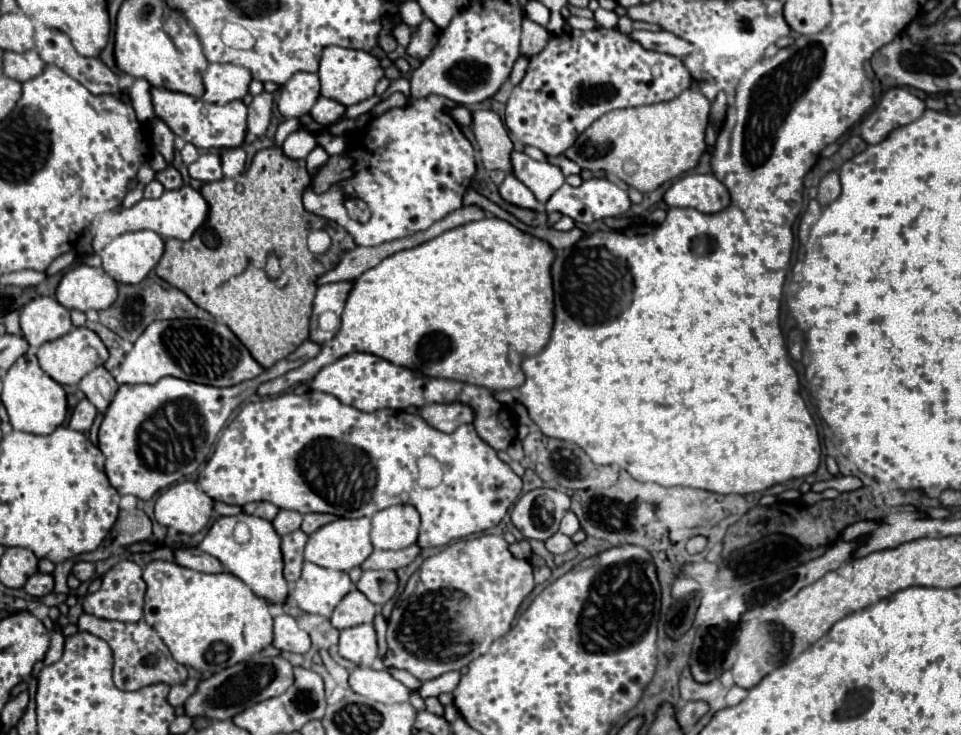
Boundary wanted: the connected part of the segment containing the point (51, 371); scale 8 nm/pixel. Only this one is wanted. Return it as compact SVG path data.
M80 326L80 328L72 328L68 334L64 334L58 340L44 342L38 348L36 356L38 356L40 368L44 368L48 376L52 376L54 380L60 380L60 384L78 384L88 372L92 372L96 366L102 366L108 360L108 350L96 332Z

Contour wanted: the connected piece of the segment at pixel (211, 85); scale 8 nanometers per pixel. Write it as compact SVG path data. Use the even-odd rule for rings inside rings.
M210 64L202 76L204 94L202 100L210 104L226 104L248 94L252 76L246 68L236 64Z

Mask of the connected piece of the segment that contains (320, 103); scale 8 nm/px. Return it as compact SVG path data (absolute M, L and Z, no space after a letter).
M318 98L316 104L310 110L310 116L314 122L318 122L320 126L330 126L332 122L336 122L342 114L344 114L344 106L336 104L334 100L328 98Z

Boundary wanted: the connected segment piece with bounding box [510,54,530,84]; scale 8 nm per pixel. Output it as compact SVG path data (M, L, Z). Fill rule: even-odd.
M522 54L518 60L516 60L516 64L514 64L514 68L512 68L512 74L510 74L510 80L512 80L512 84L518 84L522 78L524 78L524 72L526 72L526 68L528 68L528 58Z

